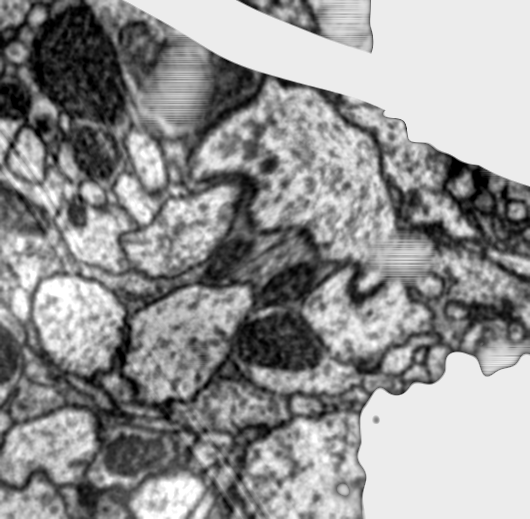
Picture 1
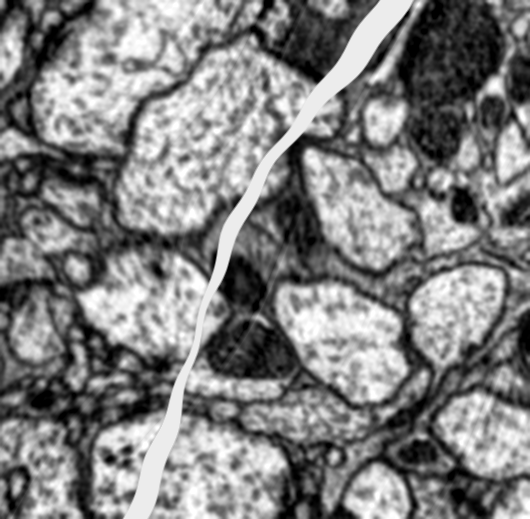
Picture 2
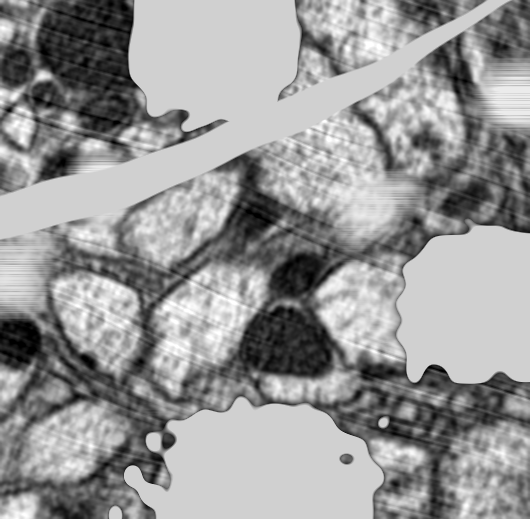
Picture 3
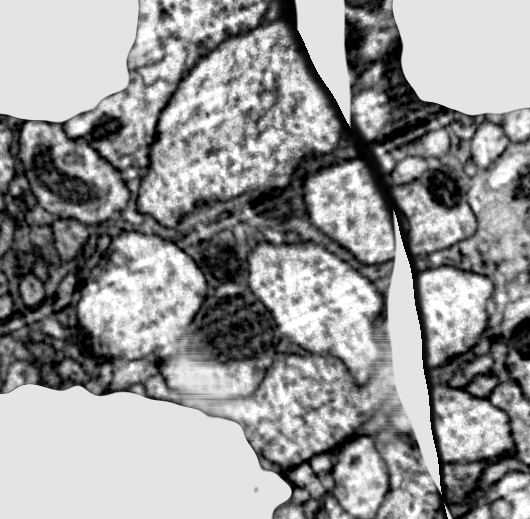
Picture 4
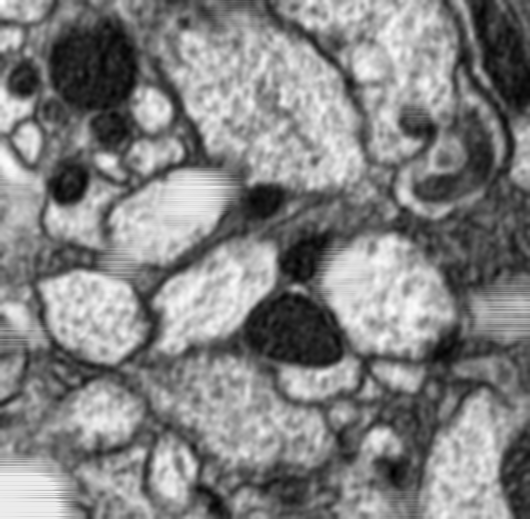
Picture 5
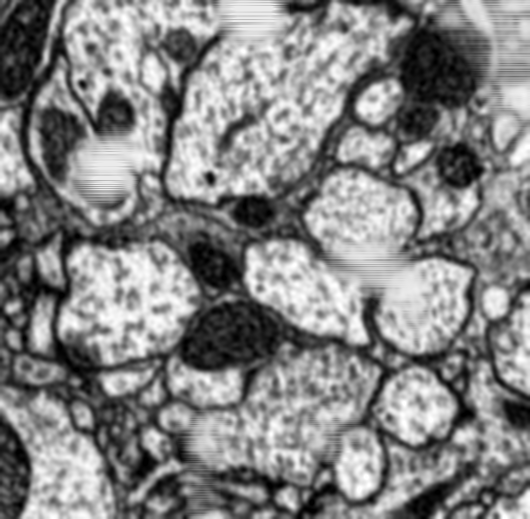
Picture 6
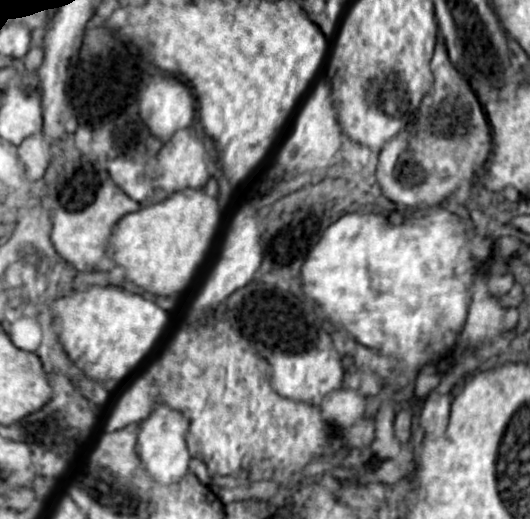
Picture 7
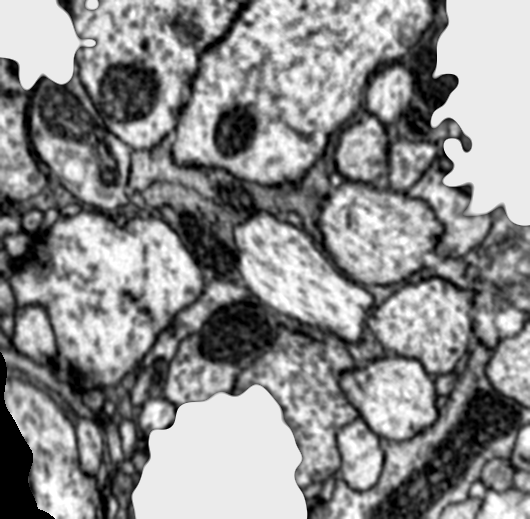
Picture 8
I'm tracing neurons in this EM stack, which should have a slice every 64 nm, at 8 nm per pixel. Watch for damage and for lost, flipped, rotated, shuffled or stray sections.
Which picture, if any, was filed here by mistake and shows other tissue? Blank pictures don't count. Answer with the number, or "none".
none

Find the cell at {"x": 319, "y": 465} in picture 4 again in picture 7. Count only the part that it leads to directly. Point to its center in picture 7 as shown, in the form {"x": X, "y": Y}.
{"x": 201, "y": 471}

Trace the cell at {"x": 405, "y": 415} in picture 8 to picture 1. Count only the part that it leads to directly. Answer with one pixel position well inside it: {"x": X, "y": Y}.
{"x": 64, "y": 443}

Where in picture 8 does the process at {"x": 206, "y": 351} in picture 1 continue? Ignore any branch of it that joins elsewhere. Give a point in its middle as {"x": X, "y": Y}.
{"x": 283, "y": 268}

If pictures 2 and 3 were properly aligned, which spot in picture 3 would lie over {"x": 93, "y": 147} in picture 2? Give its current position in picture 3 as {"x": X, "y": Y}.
{"x": 422, "y": 173}

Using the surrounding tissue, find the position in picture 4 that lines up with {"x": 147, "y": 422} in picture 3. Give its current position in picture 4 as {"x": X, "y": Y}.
{"x": 389, "y": 412}

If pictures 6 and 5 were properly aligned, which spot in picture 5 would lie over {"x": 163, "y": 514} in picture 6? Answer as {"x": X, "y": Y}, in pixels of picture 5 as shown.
{"x": 368, "y": 514}

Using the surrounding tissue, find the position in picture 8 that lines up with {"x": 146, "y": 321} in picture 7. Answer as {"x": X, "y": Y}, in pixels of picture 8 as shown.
{"x": 404, "y": 308}

